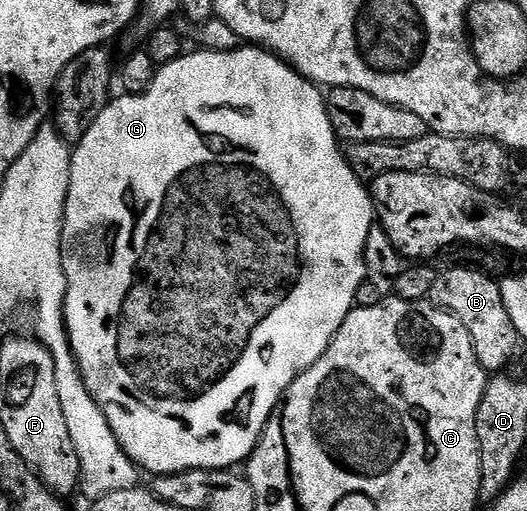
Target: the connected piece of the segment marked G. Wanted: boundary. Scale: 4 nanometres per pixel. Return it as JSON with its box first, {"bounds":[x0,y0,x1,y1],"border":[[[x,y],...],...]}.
{"bounds":[61,47,375,475],"border":[[[238,47],[226,53],[196,52],[186,52],[174,59],[173,62],[160,66],[157,78],[151,83],[151,87],[146,93],[121,95],[118,101],[117,98],[110,100],[107,108],[99,115],[99,119],[95,119],[95,123],[91,123],[87,135],[83,135],[83,139],[76,142],[71,153],[73,158],[71,183],[67,191],[65,218],[61,232],[61,258],[63,259],[63,271],[67,275],[65,330],[69,332],[69,346],[73,349],[77,366],[81,369],[81,378],[85,380],[89,394],[93,396],[95,403],[103,411],[111,431],[115,431],[115,439],[119,439],[123,451],[137,465],[138,470],[145,472],[146,469],[147,472],[153,473],[152,475],[182,473],[192,469],[232,470],[237,467],[233,465],[239,464],[240,461],[241,464],[248,462],[269,417],[277,412],[286,390],[300,373],[310,369],[325,354],[327,347],[333,342],[333,336],[337,334],[349,312],[355,308],[357,292],[363,283],[363,275],[365,274],[367,231],[375,224],[375,210],[370,190],[367,188],[366,182],[360,181],[355,175],[355,171],[351,171],[351,167],[345,161],[342,146],[339,144],[339,138],[333,130],[333,124],[329,118],[329,106],[318,86],[301,76],[293,66],[281,60],[276,53],[270,53],[268,49]]]}

